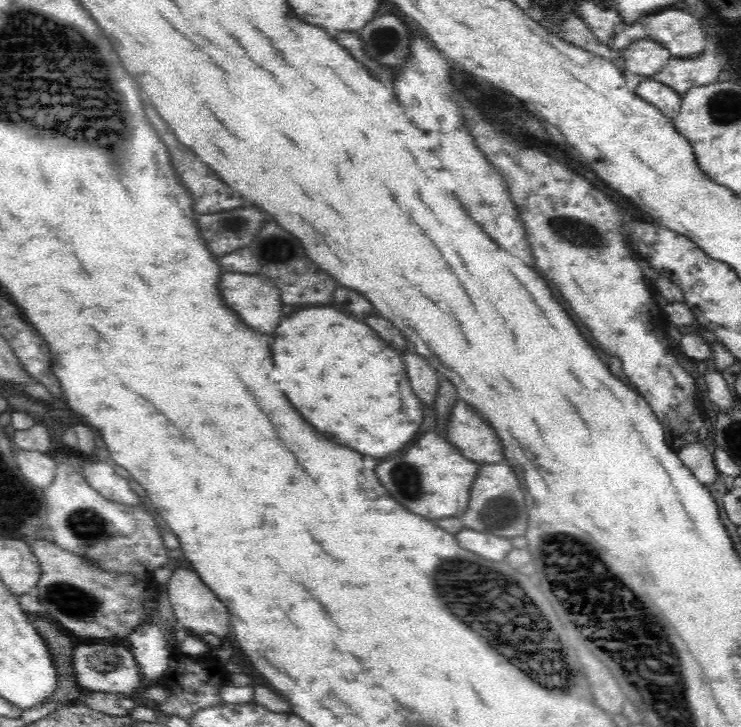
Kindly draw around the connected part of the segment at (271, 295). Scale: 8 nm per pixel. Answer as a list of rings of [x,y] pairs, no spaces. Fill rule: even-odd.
[[[224,272],[220,278],[220,294],[224,304],[234,310],[244,324],[248,324],[254,330],[260,330],[264,334],[272,334],[276,330],[276,324],[282,320],[282,302],[280,292],[274,288],[266,278],[258,274],[244,274],[242,272]],[[246,308],[260,308],[260,310],[246,310]]]

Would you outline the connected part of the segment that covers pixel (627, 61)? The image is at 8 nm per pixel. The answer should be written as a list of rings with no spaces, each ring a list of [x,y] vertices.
[[[640,39],[623,49],[622,57],[626,70],[652,78],[667,66],[673,56],[664,45],[654,40]]]

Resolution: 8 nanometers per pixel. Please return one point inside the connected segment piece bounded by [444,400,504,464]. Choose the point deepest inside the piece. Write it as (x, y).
(471, 436)

